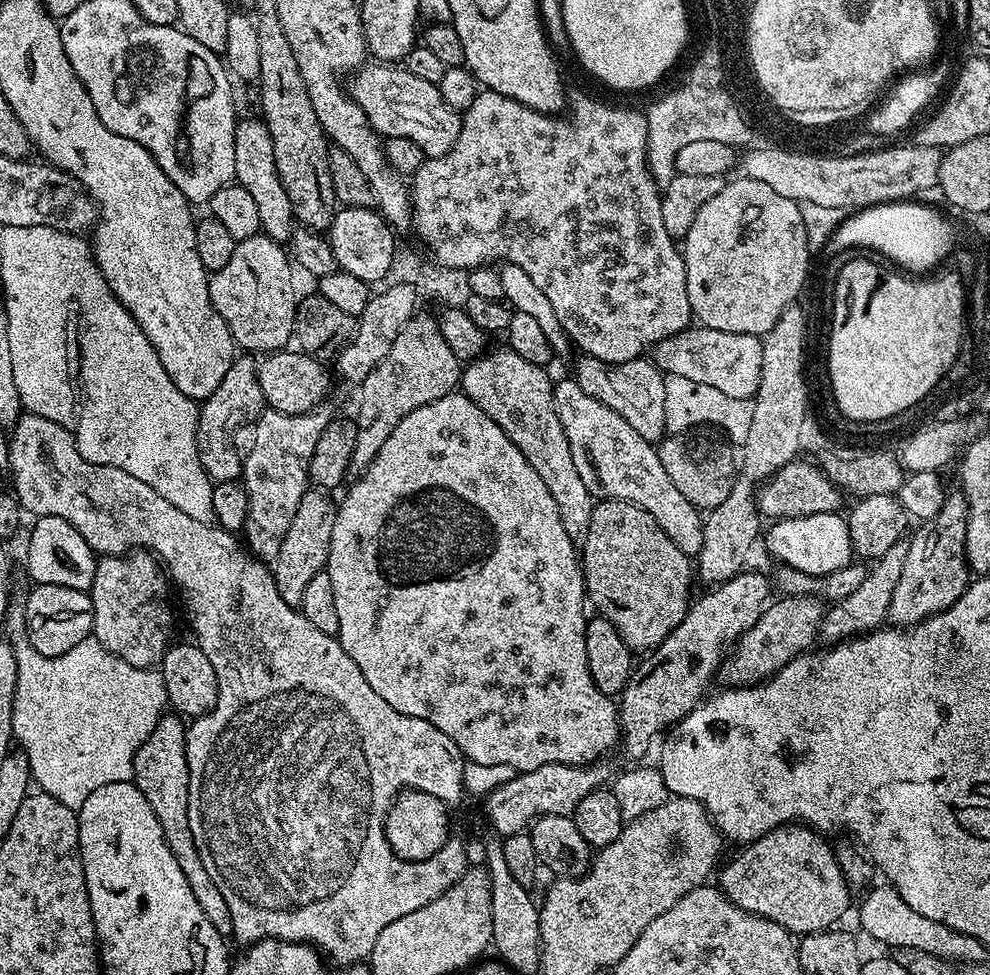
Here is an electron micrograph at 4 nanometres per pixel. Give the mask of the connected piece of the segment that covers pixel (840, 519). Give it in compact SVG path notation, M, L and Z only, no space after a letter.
M840 512L785 516L777 519L772 529L765 531L762 542L780 559L781 565L794 568L807 576L827 578L834 570L853 563L854 553L847 519Z

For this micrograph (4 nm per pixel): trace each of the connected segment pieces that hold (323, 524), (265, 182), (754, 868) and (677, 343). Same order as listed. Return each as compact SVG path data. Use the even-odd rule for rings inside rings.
M309 490L304 493L302 502L298 502L294 522L290 522L290 530L286 530L286 538L282 538L282 546L270 564L272 577L278 586L278 594L282 594L282 598L291 608L299 609L302 593L306 590L310 578L314 578L314 574L323 572L328 567L330 534L336 532L334 530L336 504L328 496L331 495L324 490Z
M237 119L234 130L234 170L235 183L250 190L254 203L258 205L258 218L263 235L269 236L272 240L287 241L294 231L292 207L290 198L278 178L278 170L274 166L274 142L270 142L268 127L262 119Z
M803 822L781 824L779 828L767 832L765 836L745 843L741 847L744 849L721 870L718 887L730 898L730 902L742 906L747 912L778 922L778 926L782 926L797 937L831 929L837 923L835 920L847 910L848 903L852 900L850 894L852 892L836 861L833 845L824 840L827 839L821 833Z
M689 326L666 338L657 340L650 356L661 372L682 375L693 382L714 386L736 399L751 400L760 389L760 367L764 346L759 336L734 334L703 326Z

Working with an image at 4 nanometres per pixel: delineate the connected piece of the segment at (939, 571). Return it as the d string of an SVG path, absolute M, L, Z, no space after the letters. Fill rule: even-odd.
M945 495L942 510L934 518L923 521L916 533L911 533L906 562L894 599L890 601L888 620L896 626L921 624L926 618L954 606L970 583L970 569L966 558L966 522L968 504L963 495ZM969 575L969 576L968 576Z

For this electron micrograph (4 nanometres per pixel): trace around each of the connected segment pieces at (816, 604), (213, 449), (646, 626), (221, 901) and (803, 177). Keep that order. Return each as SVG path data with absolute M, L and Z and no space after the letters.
M781 595L779 599L773 599L758 618L758 622L731 645L722 664L725 685L747 686L761 683L782 670L782 666L790 663L795 656L803 656L815 645L812 643L820 636L820 624L826 611L825 601L819 595Z
M237 355L230 370L226 370L222 382L218 382L218 390L214 390L214 394L210 394L199 405L196 417L196 449L208 479L213 482L241 479L242 456L239 451L236 453L235 432L243 424L251 425L266 408L262 386L258 386L257 367L255 355Z
M600 500L595 505L590 514L590 526L586 530L582 541L582 567L584 570L584 586L586 589L587 599L596 607L595 611L608 619L614 626L614 630L618 630L618 634L622 634L622 642L626 642L626 646L631 648L633 653L647 654L652 649L657 648L667 636L682 622L682 618L686 618L690 607L690 601L693 599L692 580L694 584L694 564L689 556L678 546L674 546L674 542L670 542L670 538L666 534L666 530L662 530L662 526L658 526L658 522L654 522L654 518L650 514L646 514L646 510L642 510L638 506L634 506L630 502L622 502L621 500Z
M165 714L160 717L158 726L142 742L138 754L134 758L132 780L146 794L146 802L150 802L150 810L158 814L158 822L162 822L162 834L166 838L166 846L170 846L170 854L178 861L182 874L186 874L186 882L190 890L194 890L194 898L198 898L198 906L202 906L202 914L210 918L214 930L221 934L232 931L230 909L226 907L226 898L218 890L218 885L206 874L206 865L198 854L198 846L194 846L194 838L190 834L190 774L186 766L186 724L179 715Z
M909 142L905 148L880 148L877 152L865 150L861 155L853 154L854 160L836 160L829 154L795 152L788 146L772 149L747 149L742 156L743 175L749 180L766 182L770 190L782 194L782 198L799 201L813 201L814 206L842 207L845 210L859 210L874 207L876 204L888 204L892 201L907 201L919 197L919 192L927 188L935 189L938 184L941 149L927 148L915 142Z

